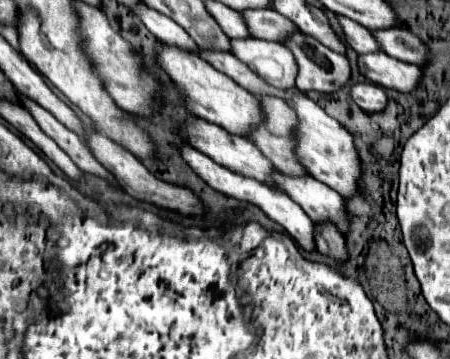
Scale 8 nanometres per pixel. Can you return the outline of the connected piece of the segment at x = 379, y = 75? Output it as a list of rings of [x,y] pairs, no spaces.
[[[385,52],[361,54],[359,70],[375,84],[397,92],[413,92],[419,86],[419,80],[423,76],[423,70],[419,66],[385,56]]]

